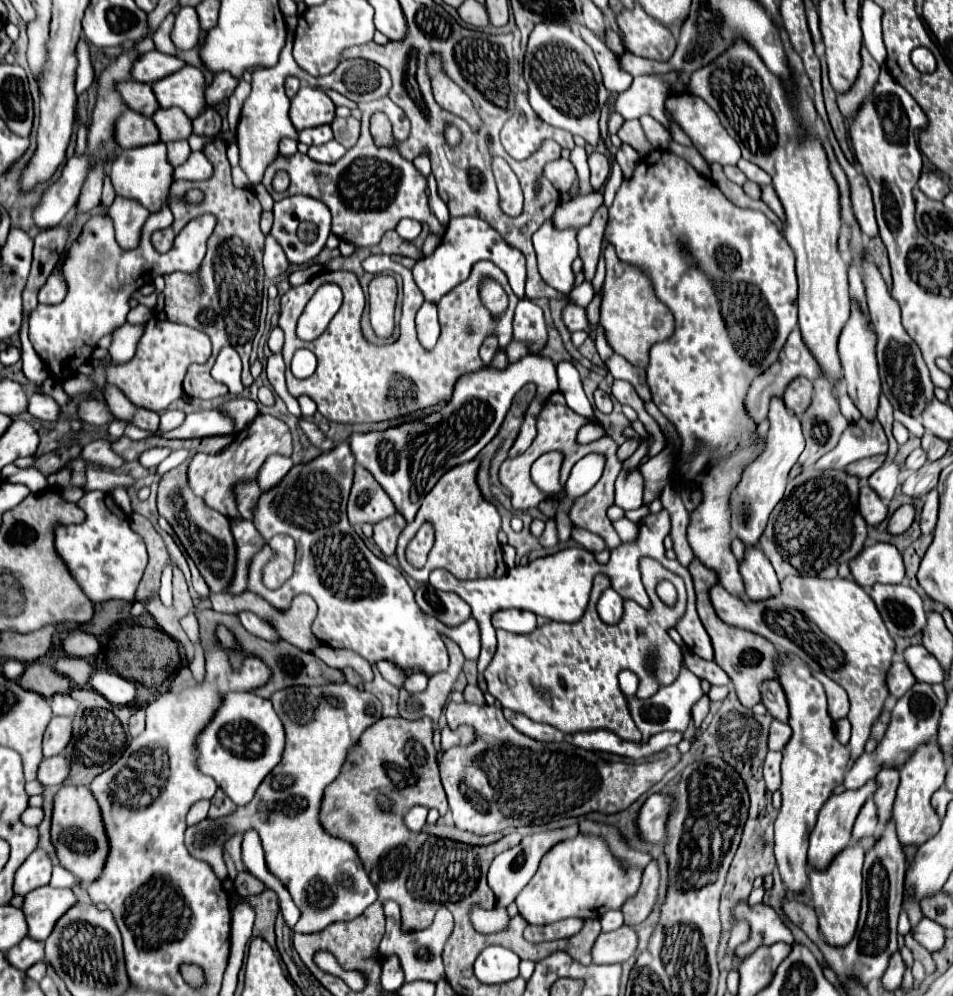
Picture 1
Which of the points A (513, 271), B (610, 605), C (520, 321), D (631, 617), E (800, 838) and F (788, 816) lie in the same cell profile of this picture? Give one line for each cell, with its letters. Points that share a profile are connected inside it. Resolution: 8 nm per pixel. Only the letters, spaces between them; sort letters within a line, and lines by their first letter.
A
B
C
D
E F

